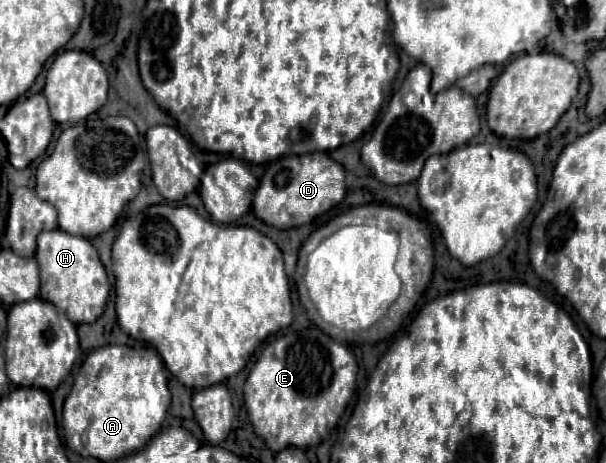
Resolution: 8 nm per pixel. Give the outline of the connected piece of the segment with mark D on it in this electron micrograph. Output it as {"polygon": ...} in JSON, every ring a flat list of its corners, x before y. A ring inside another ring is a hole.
{"polygon":[[325,152,303,156,283,156,275,160,261,178,255,192,253,212,265,224,287,230,309,224,313,218,325,214,345,198,345,170,339,162,331,160]]}

